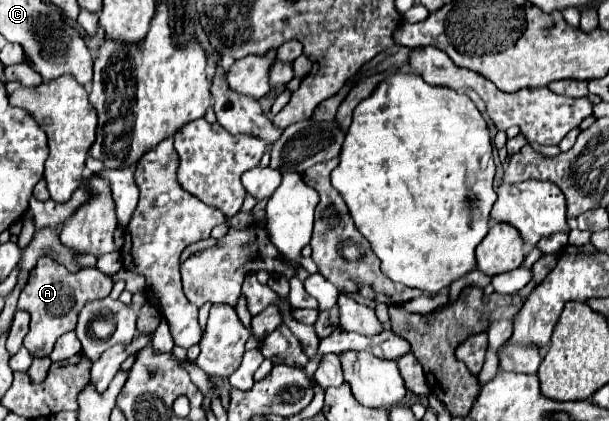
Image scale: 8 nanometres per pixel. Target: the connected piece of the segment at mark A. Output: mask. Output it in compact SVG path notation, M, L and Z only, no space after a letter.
M41 258L41 262L37 262L37 266L33 268L33 274L29 274L29 282L25 284L25 290L21 292L17 304L19 310L27 310L31 314L31 328L29 334L25 336L23 346L31 352L33 358L49 356L57 338L65 332L75 330L81 308L87 302L107 298L111 288L113 288L111 278L99 272L97 268L85 268L71 274L59 262L53 262L51 258Z

